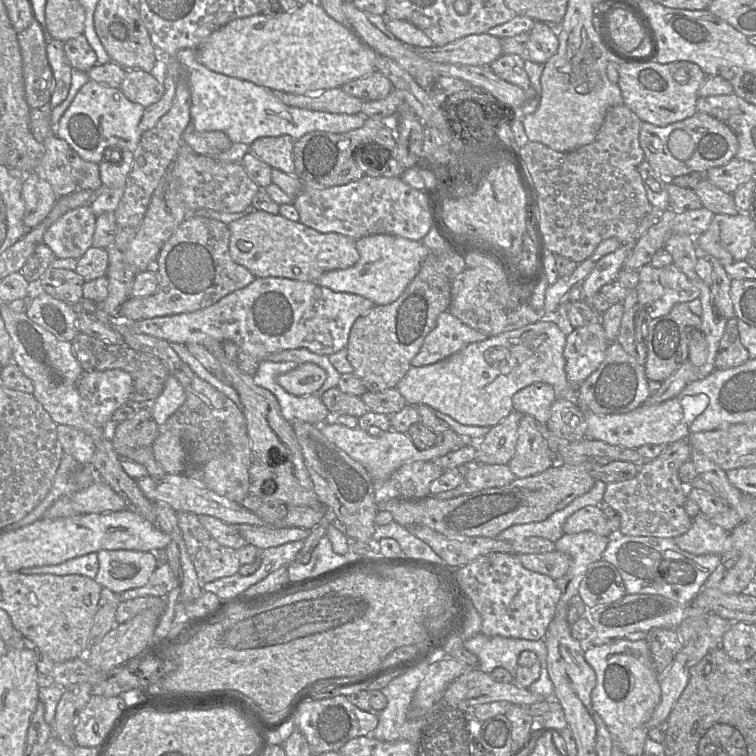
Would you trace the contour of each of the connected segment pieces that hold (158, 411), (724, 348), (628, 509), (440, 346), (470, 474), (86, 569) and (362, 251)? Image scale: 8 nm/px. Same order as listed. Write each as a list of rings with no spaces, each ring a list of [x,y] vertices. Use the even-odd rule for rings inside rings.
[[[168,376],[161,394],[149,404],[155,423],[162,428],[169,417],[184,403],[186,393],[173,376]]]
[[[735,316],[727,321],[725,332],[715,357],[715,369],[728,370],[735,368],[750,359],[748,350],[740,340],[738,320]]]
[[[679,440],[664,446],[662,453],[656,458],[646,461],[639,473],[629,480],[606,484],[603,502],[618,511],[621,515],[620,532],[626,536],[653,536],[675,538],[686,533],[692,524],[692,518],[686,513],[684,503],[687,498],[687,486],[678,475],[680,466],[690,460],[692,447],[686,440]]]
[[[449,310],[444,311],[438,316],[435,328],[425,337],[419,352],[411,360],[411,366],[434,364],[487,337],[464,324]]]
[[[473,461],[472,469],[465,474],[458,489],[459,495],[475,493],[477,491],[503,487],[516,479],[509,465],[506,464],[479,464]]]
[[[89,553],[81,557],[70,559],[57,565],[23,568],[18,572],[25,575],[53,574],[53,575],[82,575],[94,579],[98,573],[99,563],[97,553]]]
[[[388,234],[365,236],[357,239],[355,245],[360,255],[355,265],[325,272],[314,282],[334,292],[363,296],[375,305],[387,305],[395,301],[415,278],[430,254],[430,250],[422,241]]]

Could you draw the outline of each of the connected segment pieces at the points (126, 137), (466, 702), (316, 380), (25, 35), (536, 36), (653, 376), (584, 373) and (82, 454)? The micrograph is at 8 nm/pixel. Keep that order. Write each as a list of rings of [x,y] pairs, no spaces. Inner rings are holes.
[[[89,80],[61,117],[55,133],[86,161],[99,164],[107,148],[128,149],[134,153],[142,131],[139,123],[145,107],[130,101],[120,90]]]
[[[468,668],[447,687],[443,700],[467,712],[469,707],[496,701],[507,701],[513,705],[528,707],[544,701],[545,698],[530,692],[527,688],[518,687],[515,683],[496,682],[490,674]]]
[[[302,363],[277,378],[277,383],[294,396],[307,396],[318,391],[326,380],[323,368],[314,363]]]
[[[34,19],[31,25],[18,33],[18,43],[23,63],[25,97],[30,108],[38,108],[50,102],[54,90],[54,75],[47,57],[47,43],[40,23]]]
[[[535,21],[529,32],[529,41],[524,59],[544,65],[558,49],[557,27],[545,22]]]
[[[677,303],[668,314],[646,322],[647,358],[644,366],[648,380],[662,382],[688,361],[689,332],[700,330],[701,325],[701,317],[694,314],[687,303]]]
[[[601,322],[574,328],[566,336],[565,371],[569,382],[579,387],[603,362],[610,342]]]
[[[57,425],[56,430],[63,452],[72,455],[81,465],[91,465],[95,453],[91,437],[68,425]]]

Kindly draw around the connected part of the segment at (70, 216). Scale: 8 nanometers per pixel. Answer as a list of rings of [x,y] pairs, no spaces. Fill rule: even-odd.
[[[90,206],[72,209],[57,219],[45,232],[43,243],[47,245],[56,258],[79,259],[92,246],[96,216]]]

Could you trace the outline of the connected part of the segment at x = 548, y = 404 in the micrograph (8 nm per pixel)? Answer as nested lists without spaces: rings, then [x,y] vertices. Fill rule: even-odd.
[[[536,382],[514,394],[513,407],[522,415],[533,416],[539,424],[546,424],[556,399],[557,394],[552,385]]]

